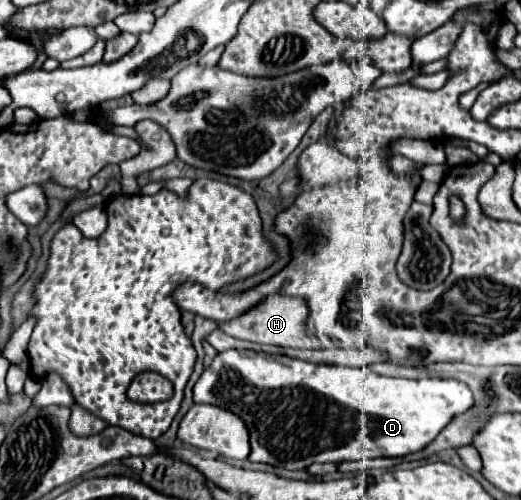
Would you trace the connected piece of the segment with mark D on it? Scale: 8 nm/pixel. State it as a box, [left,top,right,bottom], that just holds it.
[194,351,474,469]

